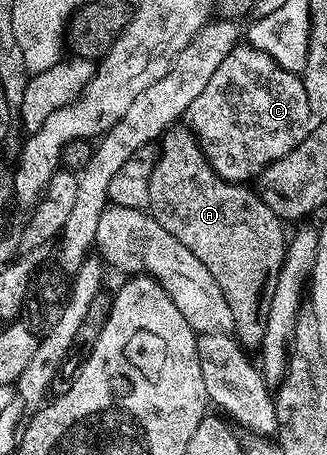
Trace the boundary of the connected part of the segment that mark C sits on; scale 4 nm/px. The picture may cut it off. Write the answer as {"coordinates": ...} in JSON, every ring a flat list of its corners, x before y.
{"coordinates":[[253,45,234,46,218,65,218,69,214,69,214,75,210,77,202,93,188,107,186,123,218,177,231,183,243,184,246,181,244,179,255,176,273,159,289,155,304,140,309,126,310,108,303,78,292,71,295,70,285,69,269,52]]}

